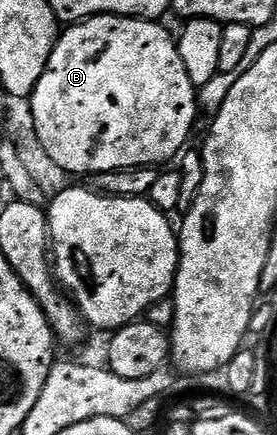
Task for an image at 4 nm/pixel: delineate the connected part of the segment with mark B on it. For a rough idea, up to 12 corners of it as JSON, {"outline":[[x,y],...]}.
{"outline":[[90,16],[29,97],[68,174],[161,166],[197,96],[161,22]]}

